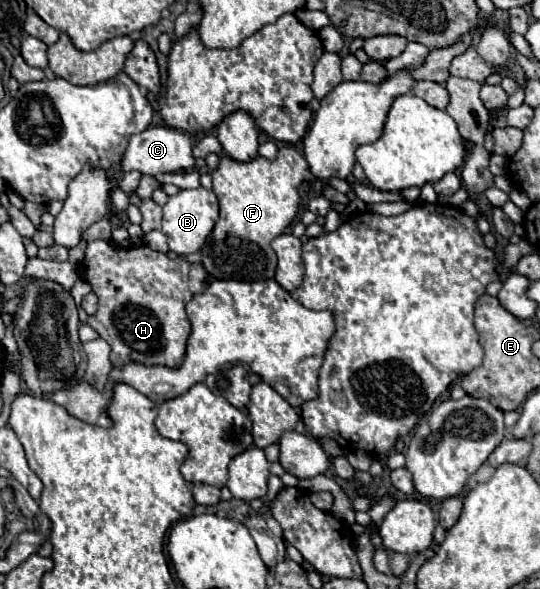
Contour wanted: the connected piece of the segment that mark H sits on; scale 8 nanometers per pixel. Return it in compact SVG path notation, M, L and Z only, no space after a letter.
M91 241L81 261L81 273L99 297L99 309L89 325L111 345L115 367L127 361L163 363L167 367L181 363L191 331L185 303L193 293L203 291L209 279L201 263L187 263L183 257L169 259L147 245L115 247L107 241Z

